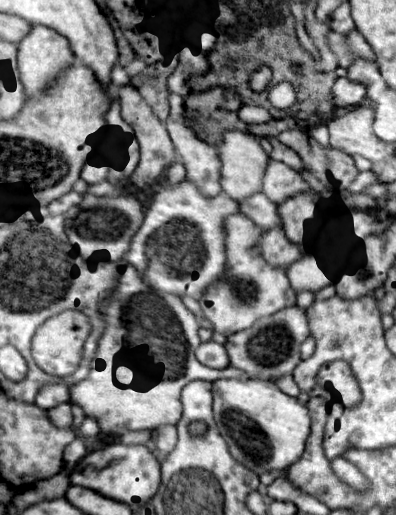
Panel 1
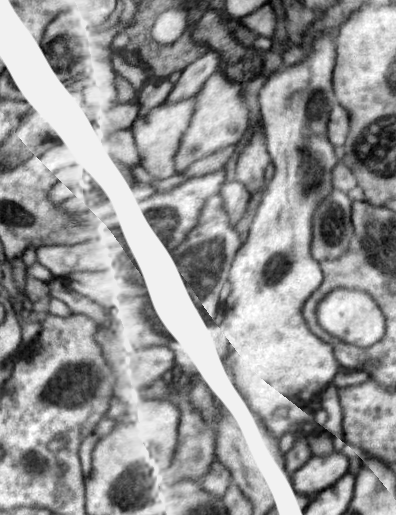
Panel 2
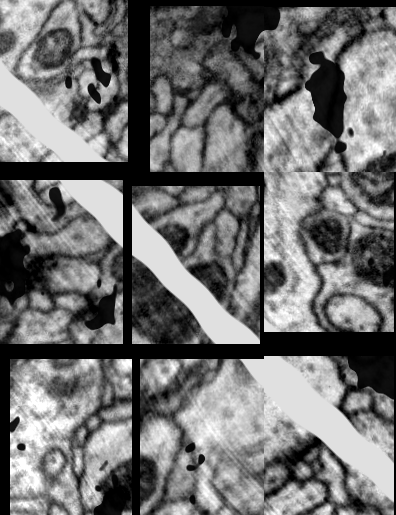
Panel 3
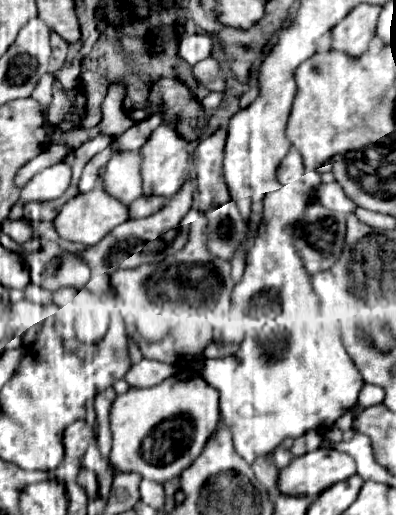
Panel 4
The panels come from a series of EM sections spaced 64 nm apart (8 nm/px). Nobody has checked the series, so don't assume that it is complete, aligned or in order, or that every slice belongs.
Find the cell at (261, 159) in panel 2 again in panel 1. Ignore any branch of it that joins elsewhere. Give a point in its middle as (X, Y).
(156, 152)

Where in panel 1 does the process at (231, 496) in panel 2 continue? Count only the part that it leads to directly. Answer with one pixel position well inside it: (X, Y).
(164, 439)

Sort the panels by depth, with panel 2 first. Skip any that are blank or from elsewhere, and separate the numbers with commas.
2, 3, 4, 1

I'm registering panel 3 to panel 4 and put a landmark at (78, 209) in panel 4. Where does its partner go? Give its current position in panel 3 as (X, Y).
(87, 220)

